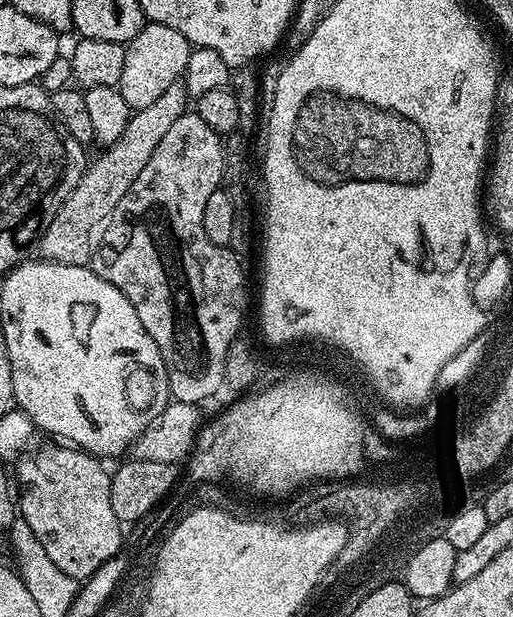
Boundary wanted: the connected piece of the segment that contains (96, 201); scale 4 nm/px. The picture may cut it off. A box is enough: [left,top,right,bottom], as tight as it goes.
[37,81,189,266]

